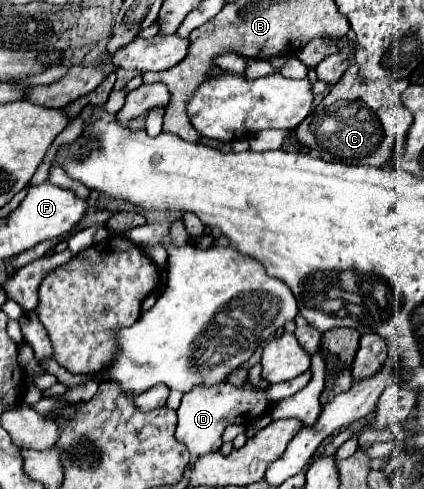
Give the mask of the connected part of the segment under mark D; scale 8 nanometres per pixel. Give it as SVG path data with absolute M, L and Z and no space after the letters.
M304 372L292 380L280 382L280 384L270 384L268 390L258 390L254 384L246 382L242 388L232 386L230 382L218 384L218 386L210 386L210 388L200 388L196 386L192 392L184 394L182 404L178 408L178 428L176 428L176 438L186 444L186 448L190 450L192 458L198 458L202 454L208 452L218 452L222 446L222 432L226 426L230 424L250 424L258 418L258 410L260 412L268 412L268 408L276 402L280 402L282 398L288 398L292 394L296 394L298 390L302 390L312 378L312 372Z

